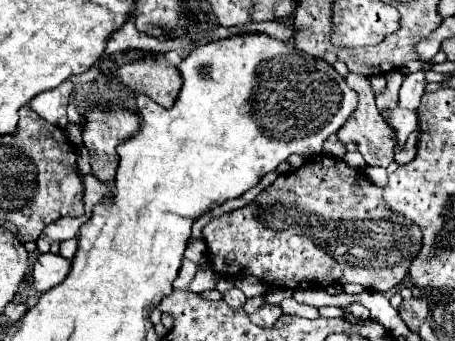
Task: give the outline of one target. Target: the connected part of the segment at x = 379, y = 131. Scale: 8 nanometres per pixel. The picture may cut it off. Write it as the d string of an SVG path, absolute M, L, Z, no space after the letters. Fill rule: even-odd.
M348 72L346 82L352 90L356 90L360 94L360 106L356 108L356 114L352 114L352 118L348 118L348 122L338 130L338 140L340 142L354 142L358 146L358 152L364 156L368 166L388 166L394 160L394 146L396 140L392 136L390 126L384 122L384 118L380 116L376 102L374 102L374 92L370 90L368 78L364 78L362 74L354 74Z

